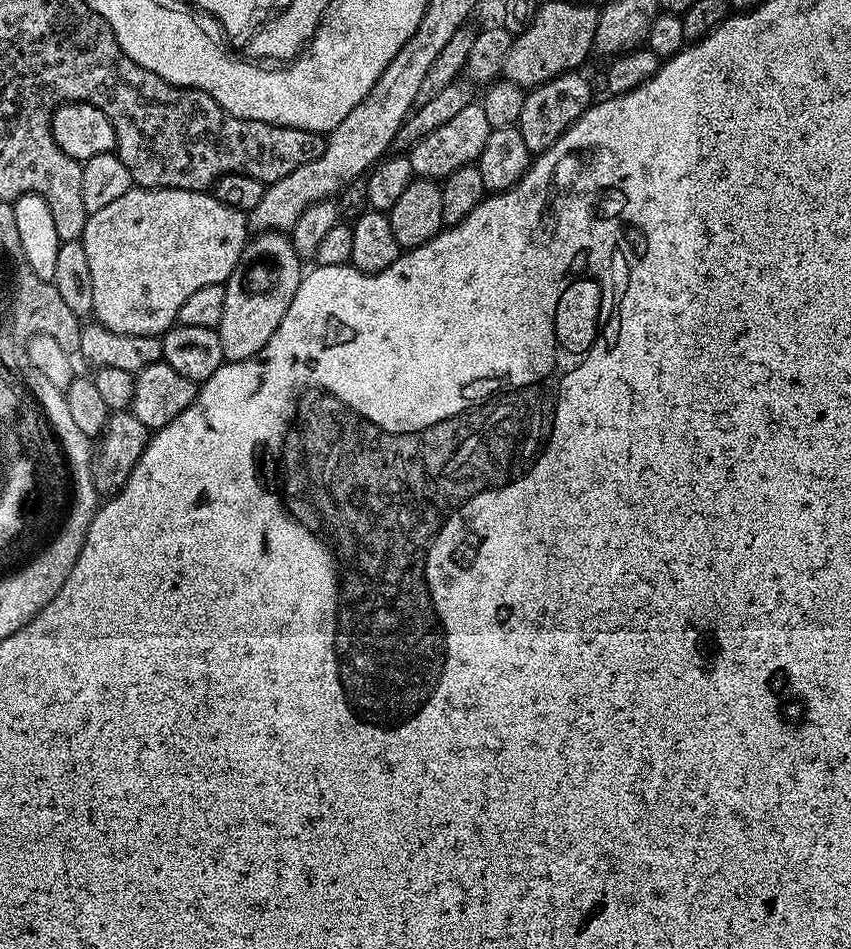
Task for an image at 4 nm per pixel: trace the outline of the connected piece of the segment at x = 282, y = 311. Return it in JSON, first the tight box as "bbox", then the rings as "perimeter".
{"bbox":[218,230,302,361],"perimeter":[[[275,230],[262,232],[255,238],[249,239],[248,243],[244,245],[240,261],[236,264],[234,271],[228,275],[226,281],[226,310],[222,310],[222,322],[218,329],[225,361],[250,358],[254,354],[258,354],[258,350],[262,350],[262,346],[266,346],[266,342],[270,342],[270,338],[274,334],[274,330],[278,330],[282,318],[286,318],[286,310],[290,310],[290,302],[294,302],[294,294],[302,279],[300,267],[302,267],[300,255],[294,250],[291,239],[283,232]]]}

